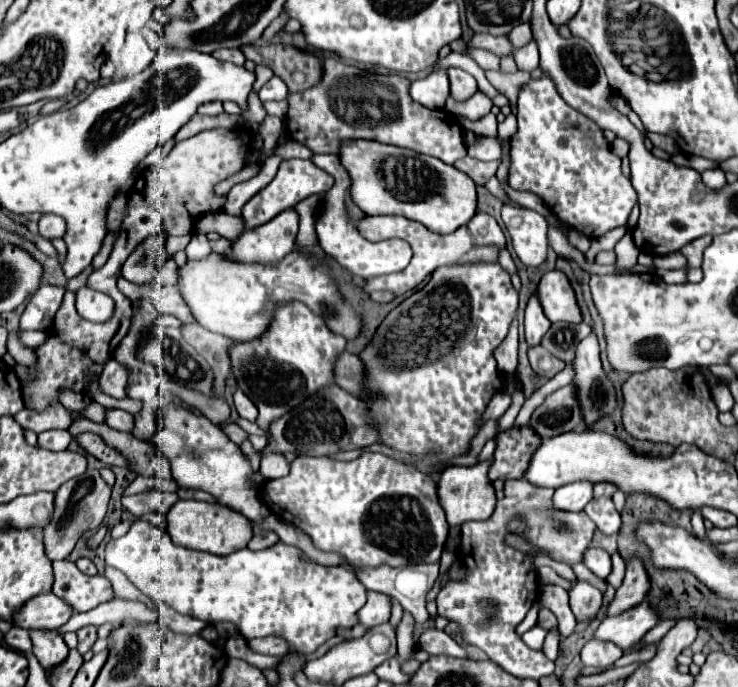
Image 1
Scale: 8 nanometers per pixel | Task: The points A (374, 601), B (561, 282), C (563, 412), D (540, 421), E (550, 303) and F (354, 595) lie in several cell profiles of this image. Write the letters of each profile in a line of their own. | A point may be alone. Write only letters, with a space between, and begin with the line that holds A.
A
B E
C D
F

